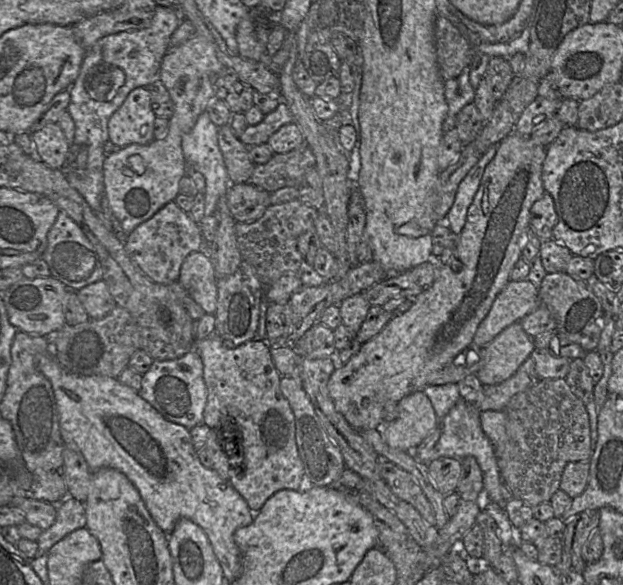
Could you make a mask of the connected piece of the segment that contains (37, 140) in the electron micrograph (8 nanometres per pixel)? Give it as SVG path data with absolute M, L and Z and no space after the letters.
M48 123L30 132L37 158L53 169L61 169L68 162L69 145L58 123Z

